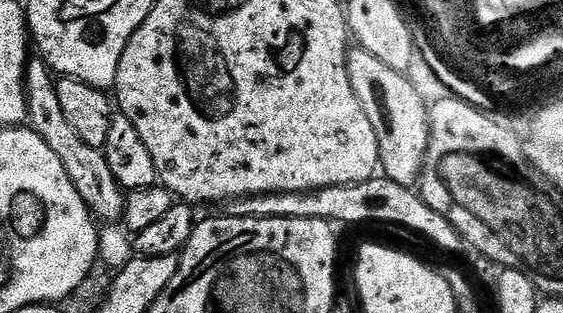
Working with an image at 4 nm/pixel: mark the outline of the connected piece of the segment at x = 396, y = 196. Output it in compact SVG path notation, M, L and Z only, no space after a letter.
M386 177L368 179L364 183L351 183L350 185L334 185L323 187L317 191L299 191L298 193L278 193L277 195L249 195L246 199L237 199L229 202L226 207L228 215L245 215L247 219L325 219L327 223L401 223L420 235L425 235L432 243L437 243L444 251L465 250L463 237L442 217L442 213L434 213L430 205L426 205L423 198L413 188L403 187Z

